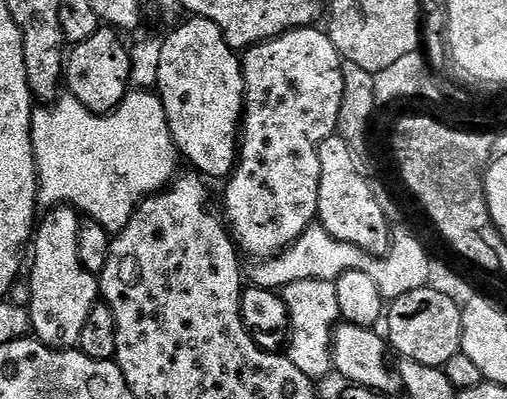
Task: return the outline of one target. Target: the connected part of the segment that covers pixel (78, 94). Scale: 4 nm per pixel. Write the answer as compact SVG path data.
M99 28L88 40L73 47L64 62L64 86L70 89L69 97L80 100L93 114L111 114L131 89L130 51L117 37L121 38L113 29Z

